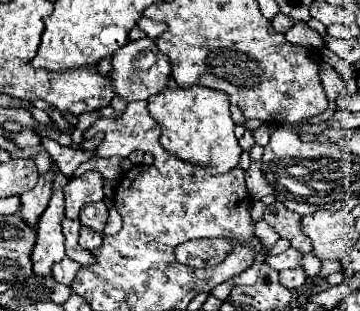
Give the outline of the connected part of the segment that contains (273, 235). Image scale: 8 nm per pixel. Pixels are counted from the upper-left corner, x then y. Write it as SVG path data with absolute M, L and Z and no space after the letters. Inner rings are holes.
M265 220L253 222L253 226L255 226L255 236L257 236L265 246L273 246L273 244L279 240L279 234L277 234Z

